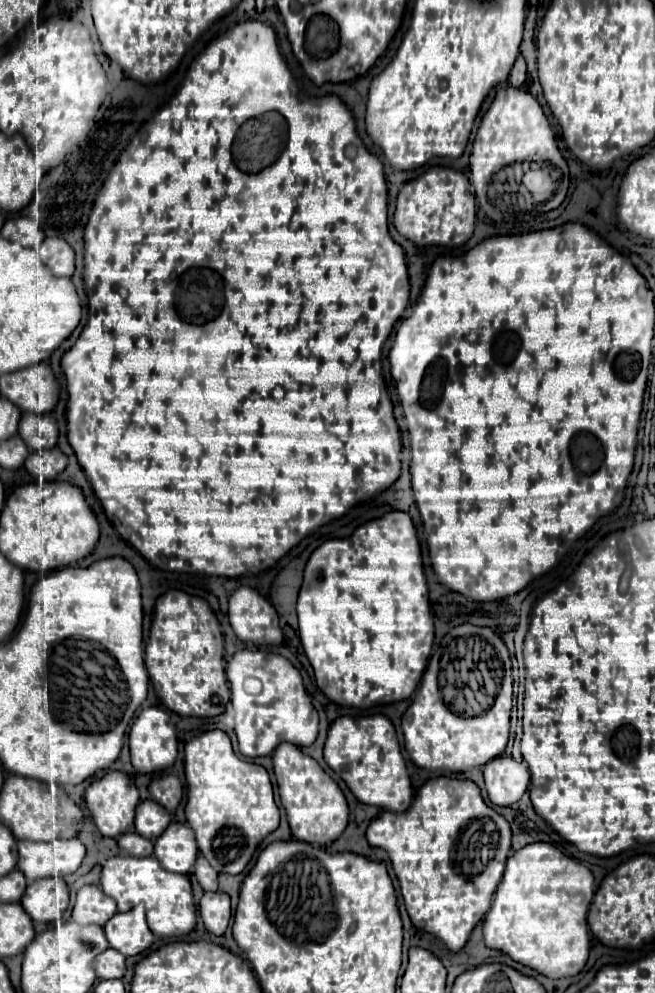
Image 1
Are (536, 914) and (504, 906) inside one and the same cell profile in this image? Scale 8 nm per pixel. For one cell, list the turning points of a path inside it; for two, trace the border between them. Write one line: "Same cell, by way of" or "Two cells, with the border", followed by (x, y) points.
Same cell, by way of (530, 901)

